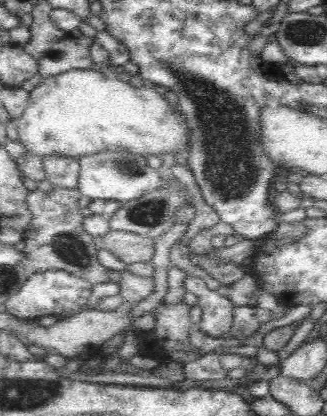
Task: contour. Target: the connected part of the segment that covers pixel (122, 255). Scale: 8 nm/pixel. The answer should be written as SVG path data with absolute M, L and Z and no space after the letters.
M109 230L103 235L104 248L126 265L147 263L155 251L155 242L137 233Z

